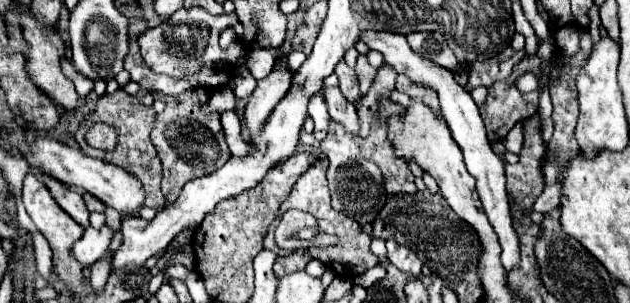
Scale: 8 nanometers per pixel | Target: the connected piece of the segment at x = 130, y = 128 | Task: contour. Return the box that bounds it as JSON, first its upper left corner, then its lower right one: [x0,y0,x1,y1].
[75,90,165,212]

